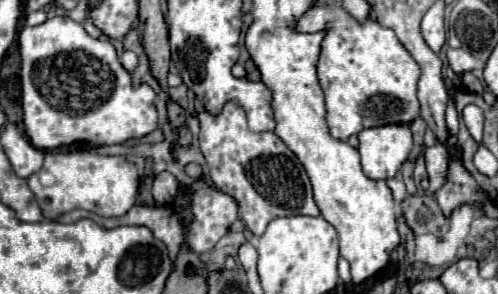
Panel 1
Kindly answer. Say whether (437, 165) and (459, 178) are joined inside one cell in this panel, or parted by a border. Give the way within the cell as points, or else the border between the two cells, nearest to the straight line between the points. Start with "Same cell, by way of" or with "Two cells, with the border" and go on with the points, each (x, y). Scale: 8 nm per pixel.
Two cells, with the border (434, 194), (442, 186), (444, 186), (444, 184), (446, 184), (448, 179), (450, 160), (452, 158)

